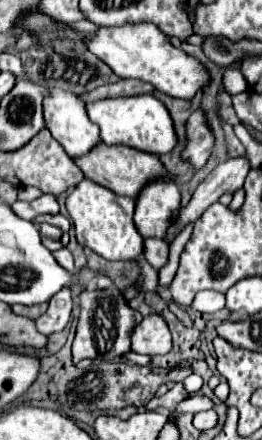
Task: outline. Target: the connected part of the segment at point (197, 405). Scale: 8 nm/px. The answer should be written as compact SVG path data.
M189 396L180 402L178 410L180 410L180 412L192 412L192 414L196 414L200 411L213 409L213 407L213 401L205 396Z

